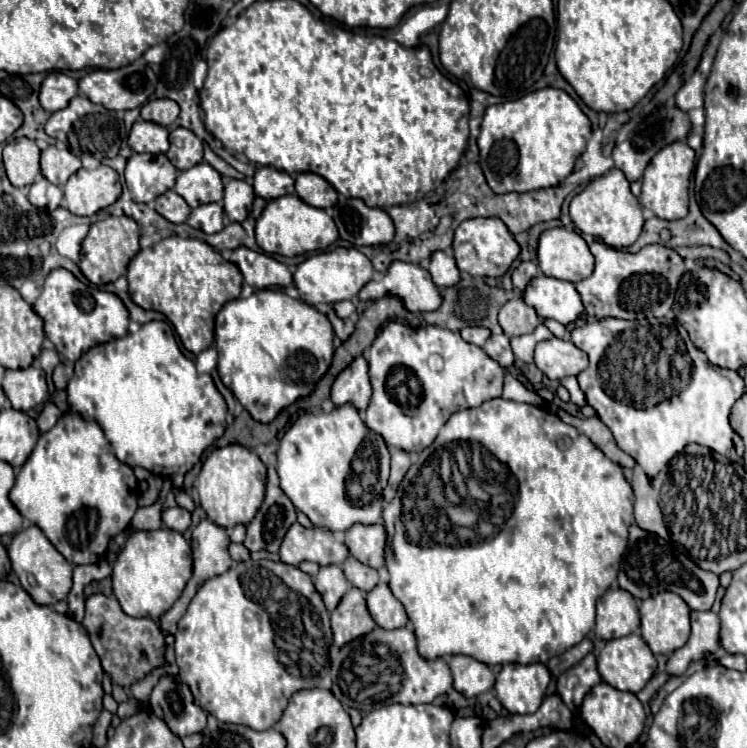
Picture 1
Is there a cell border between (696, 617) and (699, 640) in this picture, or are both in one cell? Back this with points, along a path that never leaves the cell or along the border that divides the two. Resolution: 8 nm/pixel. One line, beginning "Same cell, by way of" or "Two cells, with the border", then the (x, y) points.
Same cell, by way of (705, 630)

